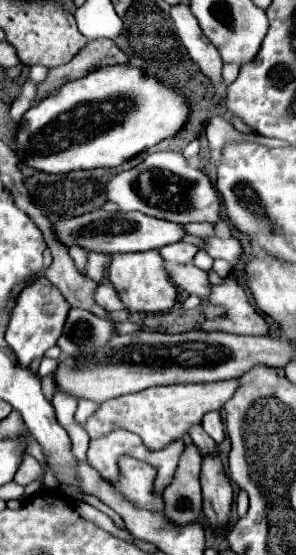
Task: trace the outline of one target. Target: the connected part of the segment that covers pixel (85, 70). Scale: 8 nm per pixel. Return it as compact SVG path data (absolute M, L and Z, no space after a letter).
M110 39L90 41L70 63L50 69L48 77L38 85L38 97L52 93L52 89L56 91L60 85L72 79L86 77L94 69L102 69L108 65L122 65L122 63L128 63L128 57L114 41Z

